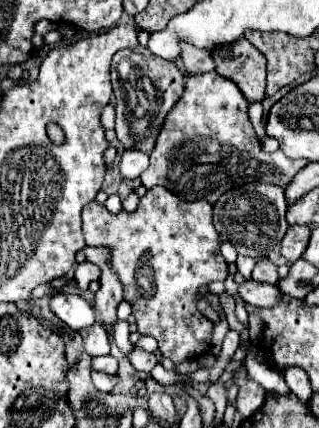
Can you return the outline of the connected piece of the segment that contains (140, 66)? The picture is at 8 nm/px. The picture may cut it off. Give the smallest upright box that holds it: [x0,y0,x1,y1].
[112,46,184,152]

